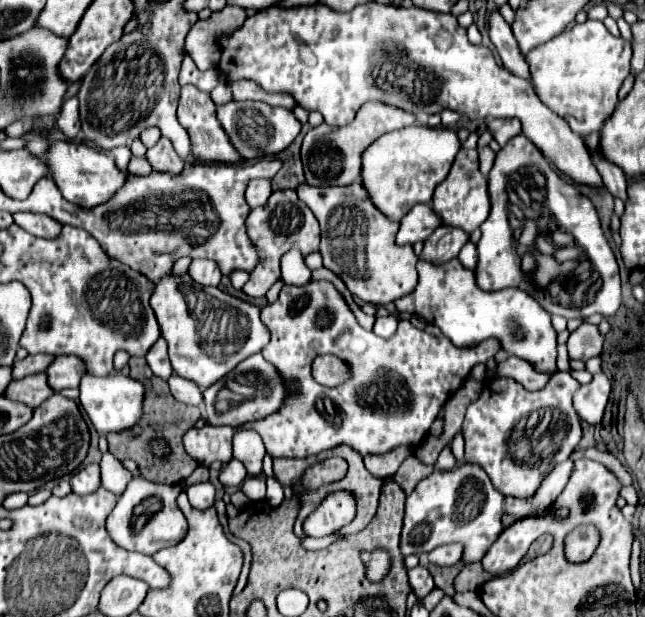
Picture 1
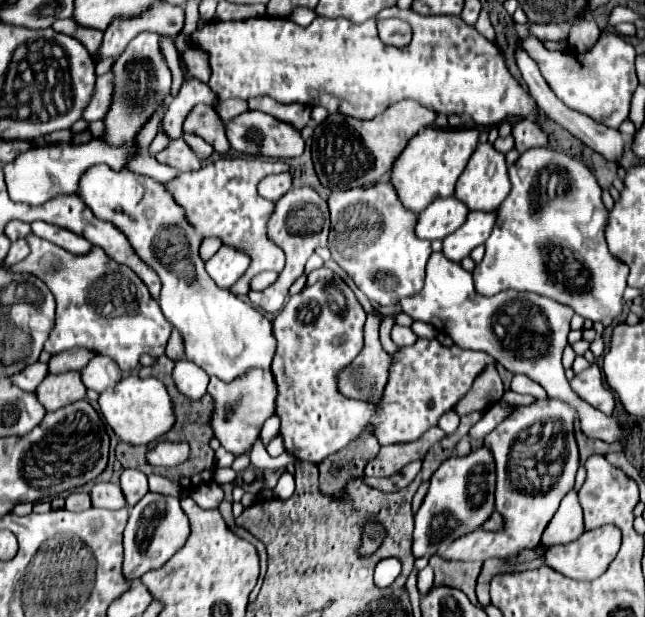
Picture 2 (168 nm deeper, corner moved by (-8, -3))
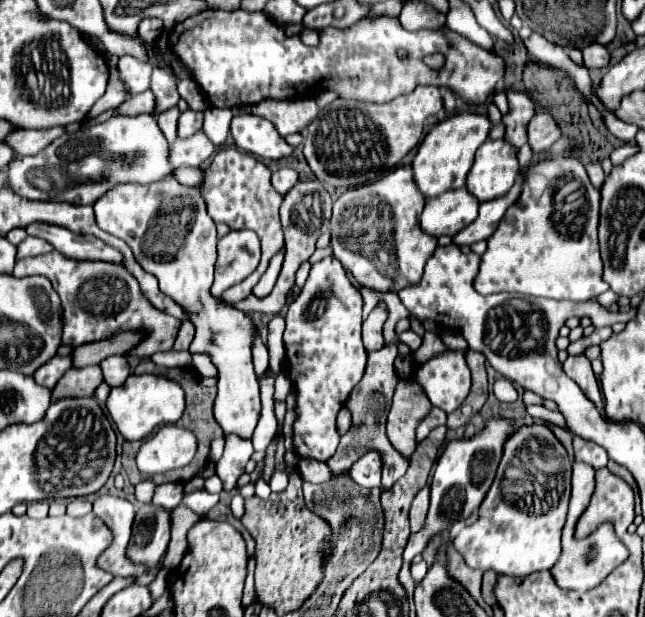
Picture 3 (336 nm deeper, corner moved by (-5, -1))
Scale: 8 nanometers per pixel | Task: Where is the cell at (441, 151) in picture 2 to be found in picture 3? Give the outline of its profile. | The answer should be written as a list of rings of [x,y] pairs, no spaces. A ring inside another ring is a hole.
[[[460,111],[460,113],[454,113],[448,119],[440,121],[426,133],[426,137],[420,143],[420,149],[412,161],[414,183],[426,199],[432,199],[450,189],[464,187],[466,173],[470,171],[472,161],[474,161],[474,153],[488,139],[490,125],[492,123],[486,113]]]

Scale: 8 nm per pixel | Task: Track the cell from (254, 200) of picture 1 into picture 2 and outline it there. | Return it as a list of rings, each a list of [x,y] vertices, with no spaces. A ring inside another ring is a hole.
[[[291,173],[269,175],[259,183],[259,195],[269,201],[281,199],[289,189],[291,189]]]

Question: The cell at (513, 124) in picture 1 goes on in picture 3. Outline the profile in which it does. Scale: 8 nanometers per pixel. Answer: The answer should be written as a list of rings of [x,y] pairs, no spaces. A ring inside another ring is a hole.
[[[536,113],[528,123],[528,143],[532,151],[544,153],[560,139],[560,129],[550,113]]]

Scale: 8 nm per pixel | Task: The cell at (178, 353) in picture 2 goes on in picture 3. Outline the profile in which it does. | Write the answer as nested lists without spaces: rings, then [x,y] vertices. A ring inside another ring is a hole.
[[[184,321],[180,325],[180,331],[178,331],[178,337],[174,341],[174,349],[176,351],[186,351],[192,343],[192,337],[194,337],[194,329],[192,329],[192,323],[190,321]]]

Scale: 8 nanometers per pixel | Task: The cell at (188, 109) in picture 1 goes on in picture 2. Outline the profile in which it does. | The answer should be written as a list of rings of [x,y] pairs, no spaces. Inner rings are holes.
[[[197,105],[187,115],[187,119],[183,123],[183,131],[203,137],[221,155],[225,155],[231,149],[231,145],[225,137],[225,125],[223,125],[221,117],[215,113],[215,109],[211,105]]]

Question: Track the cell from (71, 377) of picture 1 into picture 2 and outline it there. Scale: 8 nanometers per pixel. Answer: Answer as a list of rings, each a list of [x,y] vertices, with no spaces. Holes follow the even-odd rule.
[[[97,355],[89,361],[87,367],[81,369],[81,377],[87,389],[101,393],[107,387],[115,387],[115,383],[119,383],[119,379],[123,377],[123,371],[119,369],[119,365],[115,365],[111,357]]]

